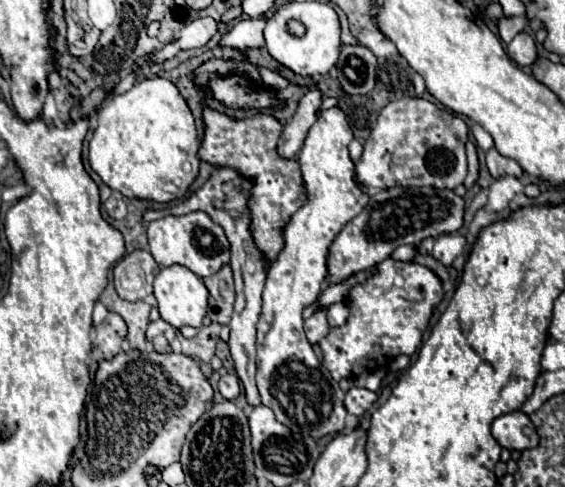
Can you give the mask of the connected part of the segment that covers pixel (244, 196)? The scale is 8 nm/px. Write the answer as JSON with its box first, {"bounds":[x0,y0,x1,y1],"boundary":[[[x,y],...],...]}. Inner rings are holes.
{"bounds":[143,167,269,407],"boundary":[[[217,167],[213,171],[213,175],[207,179],[207,183],[201,189],[197,189],[189,199],[177,203],[175,207],[167,207],[161,211],[147,211],[143,217],[145,217],[145,221],[153,221],[153,219],[161,219],[165,215],[187,215],[193,211],[205,211],[215,223],[219,223],[225,229],[225,235],[231,243],[231,269],[233,269],[235,291],[237,291],[235,313],[229,323],[229,327],[231,327],[229,349],[231,349],[231,357],[235,361],[235,371],[245,389],[247,403],[251,407],[257,407],[257,405],[261,405],[261,397],[255,387],[255,323],[261,313],[261,291],[265,287],[269,263],[267,263],[263,251],[255,245],[253,233],[251,233],[251,215],[249,215],[251,189],[253,189],[253,179],[241,175],[237,169]]]}

